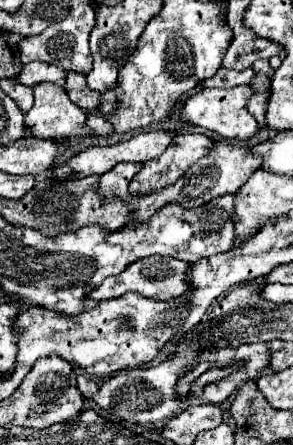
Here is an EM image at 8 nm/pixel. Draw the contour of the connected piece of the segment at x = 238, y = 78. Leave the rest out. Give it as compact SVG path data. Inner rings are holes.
M220 68L220 72L216 72L216 76L200 82L200 88L232 88L238 84L250 84L254 76L254 70L242 70L242 72L232 72L226 68Z

